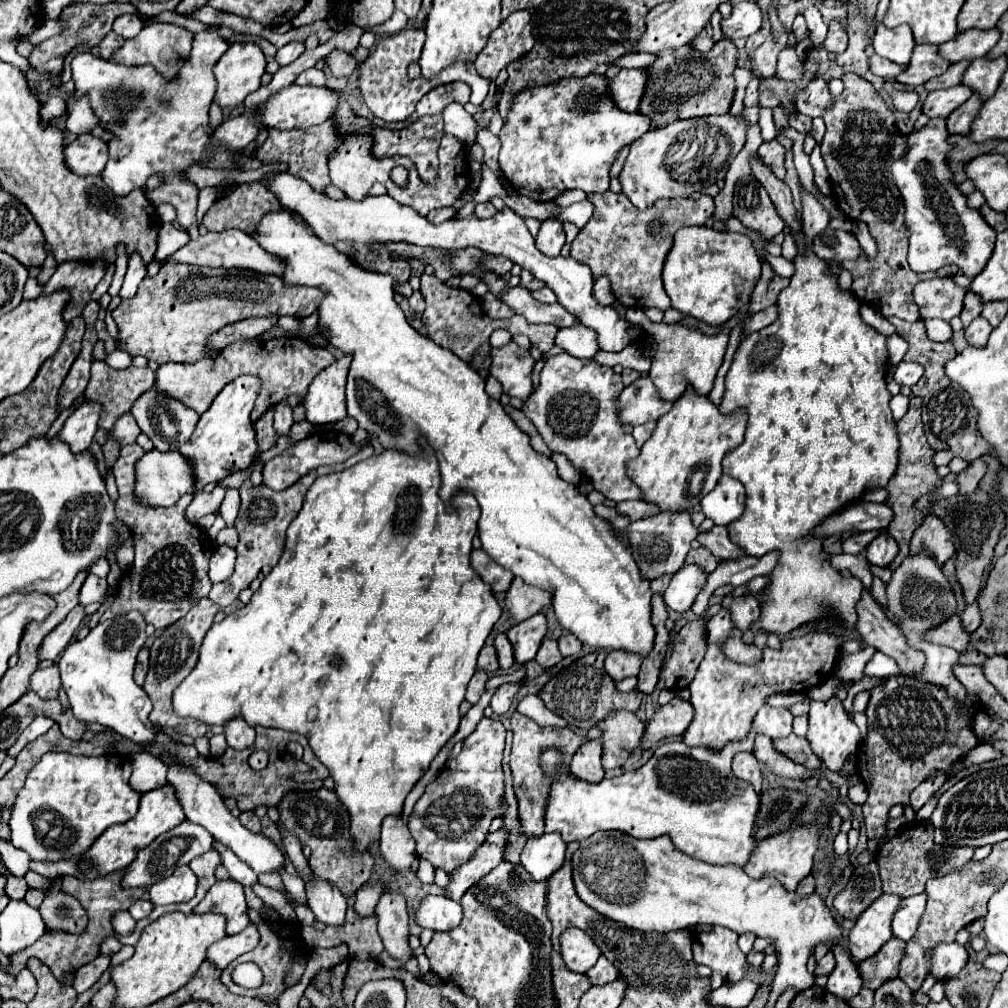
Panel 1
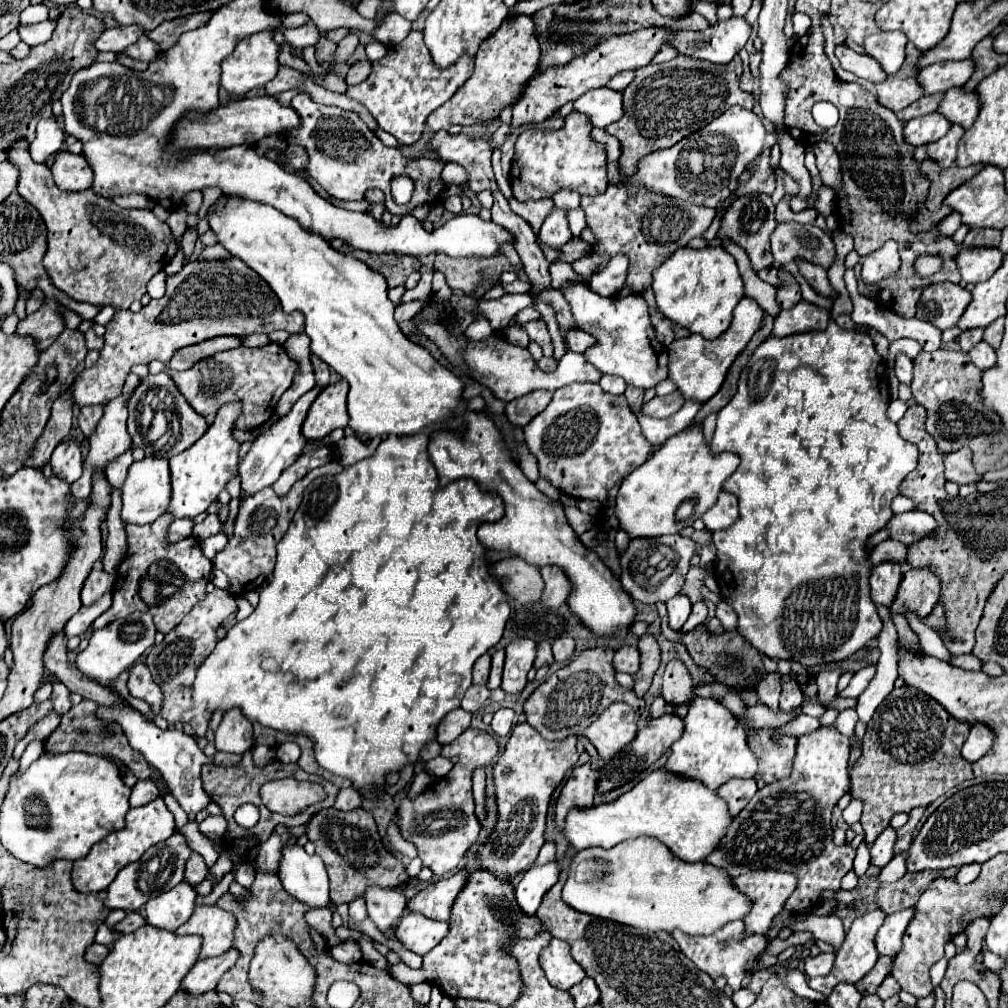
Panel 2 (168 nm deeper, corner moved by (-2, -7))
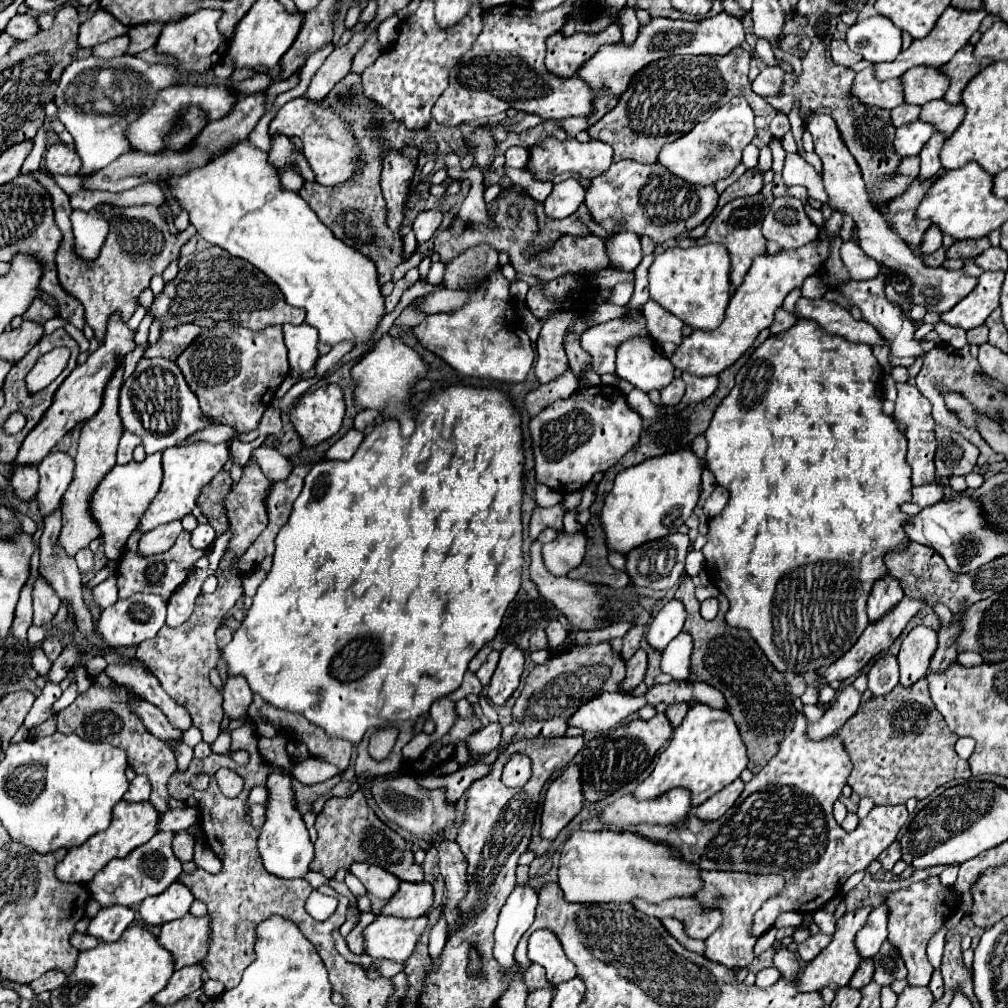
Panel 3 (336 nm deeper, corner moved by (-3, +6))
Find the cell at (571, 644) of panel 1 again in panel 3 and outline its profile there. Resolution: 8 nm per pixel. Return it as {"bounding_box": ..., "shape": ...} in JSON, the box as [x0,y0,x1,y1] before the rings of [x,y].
{"bounding_box":[546,621,568,649],"shape":[[[552,621],[546,627],[546,635],[548,635],[548,641],[550,641],[550,649],[556,649],[564,643],[564,639],[568,637],[568,631],[558,621]]]}

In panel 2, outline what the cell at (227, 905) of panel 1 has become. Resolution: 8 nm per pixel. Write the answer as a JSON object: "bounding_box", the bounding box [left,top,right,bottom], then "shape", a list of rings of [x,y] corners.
{"bounding_box":[175,906,235,960],"shape":[[[197,906],[193,916],[175,930],[179,936],[201,936],[203,946],[199,952],[199,960],[221,956],[233,944],[235,918],[233,914],[217,908],[217,906]]]}

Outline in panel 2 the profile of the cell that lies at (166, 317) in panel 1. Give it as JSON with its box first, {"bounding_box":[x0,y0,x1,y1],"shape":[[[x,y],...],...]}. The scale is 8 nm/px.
{"bounding_box":[71,256,303,408],"shape":[[[231,256],[211,262],[187,262],[179,274],[167,278],[167,292],[161,300],[151,300],[137,314],[131,310],[117,310],[105,328],[105,346],[97,364],[85,368],[71,386],[71,402],[79,408],[105,406],[119,396],[133,364],[149,364],[153,358],[167,364],[175,350],[215,336],[269,334],[273,330],[297,334],[303,332],[303,314],[285,314],[267,282],[239,258]]]}

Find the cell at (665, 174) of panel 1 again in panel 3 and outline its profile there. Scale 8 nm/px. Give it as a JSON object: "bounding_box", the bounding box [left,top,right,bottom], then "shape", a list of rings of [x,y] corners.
{"bounding_box":[658,97,756,185],"shape":[[[744,97],[730,99],[726,105],[716,109],[710,119],[702,121],[684,137],[668,143],[662,147],[658,155],[658,163],[662,163],[670,173],[682,177],[684,181],[696,185],[712,185],[720,179],[726,179],[736,165],[742,161],[744,147],[756,137],[754,113]]]}

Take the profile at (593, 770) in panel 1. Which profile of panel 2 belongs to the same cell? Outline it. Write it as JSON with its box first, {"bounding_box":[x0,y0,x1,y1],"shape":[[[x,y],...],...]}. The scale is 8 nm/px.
{"bounding_box":[555,764,597,830],"shape":[[[591,764],[579,766],[571,772],[571,778],[565,782],[557,804],[555,804],[555,822],[557,830],[563,830],[563,822],[569,810],[573,808],[587,808],[593,804],[595,798],[595,782],[597,774]]]}

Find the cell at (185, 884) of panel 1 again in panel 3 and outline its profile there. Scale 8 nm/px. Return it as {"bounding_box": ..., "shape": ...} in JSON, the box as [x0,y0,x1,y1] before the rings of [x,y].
{"bounding_box":[140,881,194,925],"shape":[[[174,881],[164,893],[152,895],[142,901],[140,915],[148,925],[162,925],[172,919],[180,919],[190,911],[194,897],[184,883]]]}

